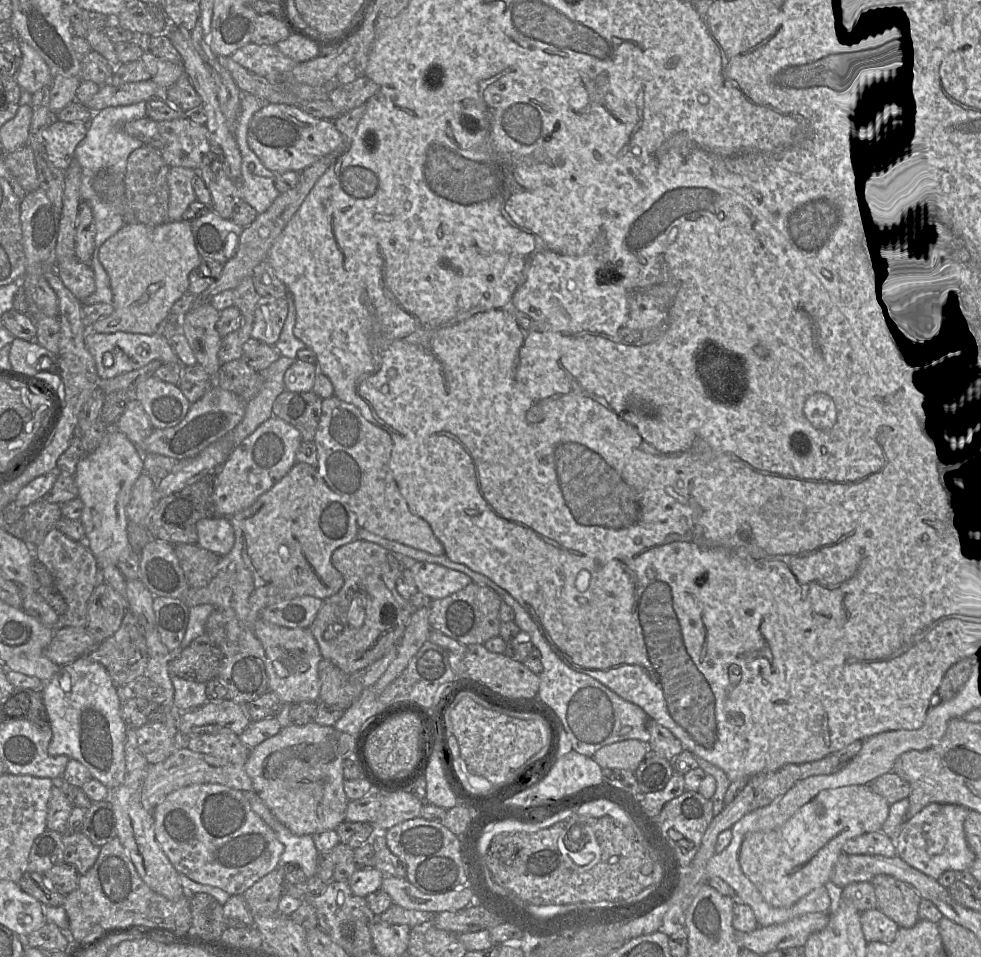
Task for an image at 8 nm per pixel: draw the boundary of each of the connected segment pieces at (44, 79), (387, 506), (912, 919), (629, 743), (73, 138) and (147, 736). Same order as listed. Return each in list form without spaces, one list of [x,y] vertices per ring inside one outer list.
[[[19,41],[22,63],[16,75],[20,88],[33,94],[44,86],[51,85],[53,76],[41,56],[27,43]]]
[[[333,395],[322,400],[322,412],[313,442],[317,448],[319,475],[349,505],[358,527],[432,555],[445,554],[430,525],[410,512],[398,489],[389,467],[393,441],[386,430],[365,419],[352,403]]]
[[[877,875],[871,884],[877,897],[877,908],[901,928],[915,926],[919,919],[919,893],[909,884],[892,876]]]
[[[630,739],[606,745],[592,758],[602,769],[624,769],[635,772],[649,752],[649,743]]]
[[[54,119],[43,132],[50,161],[59,169],[66,170],[75,157],[76,147],[85,138],[87,131],[88,123]]]
[[[149,722],[136,729],[139,751],[150,765],[165,761],[175,751],[186,747],[186,739],[177,725],[168,726],[161,722]]]

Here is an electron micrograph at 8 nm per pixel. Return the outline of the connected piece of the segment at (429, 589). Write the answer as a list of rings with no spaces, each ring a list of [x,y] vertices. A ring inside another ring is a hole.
[[[417,562],[410,571],[418,592],[432,600],[448,597],[472,583],[466,574],[435,563]]]

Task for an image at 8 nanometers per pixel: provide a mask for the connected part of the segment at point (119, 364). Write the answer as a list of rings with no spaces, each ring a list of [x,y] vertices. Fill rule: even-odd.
[[[88,330],[85,335],[85,346],[95,360],[97,374],[101,380],[110,379],[122,373],[139,369],[153,360],[159,360],[163,364],[180,362],[167,338],[160,332],[147,335],[123,331],[99,333]],[[106,352],[113,354],[114,363],[111,366],[104,365],[103,357]]]

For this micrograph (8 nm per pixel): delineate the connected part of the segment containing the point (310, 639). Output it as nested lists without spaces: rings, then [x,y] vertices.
[[[259,617],[253,625],[253,632],[265,651],[269,690],[288,704],[302,701],[318,702],[320,697],[318,667],[323,657],[310,629],[282,627]]]

